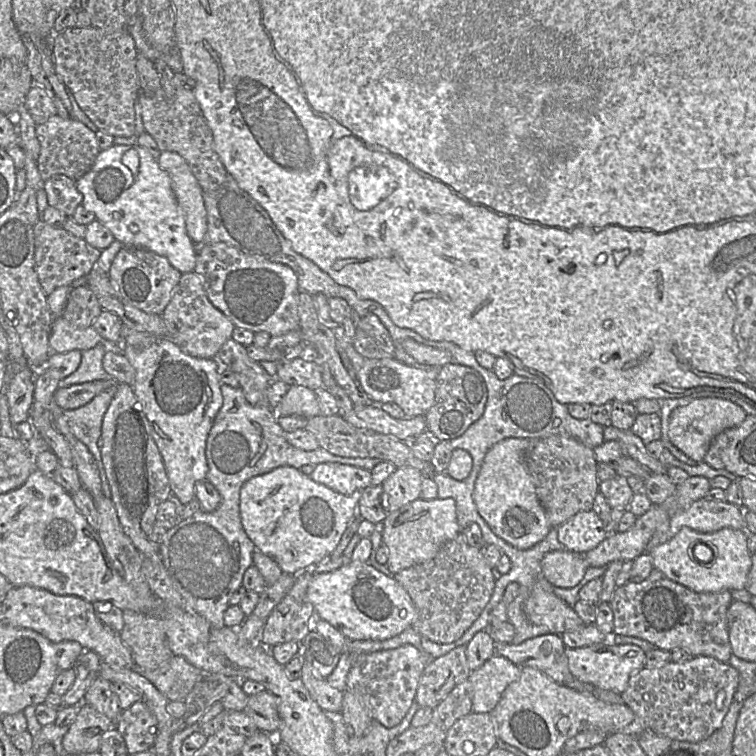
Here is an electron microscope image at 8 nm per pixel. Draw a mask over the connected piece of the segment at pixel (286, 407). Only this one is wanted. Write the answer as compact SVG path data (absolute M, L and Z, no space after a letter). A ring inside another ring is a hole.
M290 386L276 413L277 416L317 416L320 414L320 407L316 393L305 386Z

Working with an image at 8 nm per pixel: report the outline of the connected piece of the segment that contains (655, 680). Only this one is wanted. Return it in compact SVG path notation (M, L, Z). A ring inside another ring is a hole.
M697 656L687 662L671 661L655 668L645 666L630 678L621 696L624 704L656 734L695 743L722 726L738 685L739 672L729 663Z

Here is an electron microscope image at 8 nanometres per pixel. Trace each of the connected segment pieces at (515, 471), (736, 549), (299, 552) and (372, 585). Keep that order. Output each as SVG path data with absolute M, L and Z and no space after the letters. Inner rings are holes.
M510 437L494 444L484 457L473 492L473 500L478 513L486 521L491 531L520 550L533 547L542 541L552 529L545 510L537 497L526 465L526 454L532 442L532 439Z
M683 527L672 539L650 551L655 569L663 572L669 579L697 593L720 592L722 590L745 589L752 566L752 554L747 545L749 533L744 530L723 528L713 533L700 533ZM696 544L708 545L714 554L709 564L698 562L693 555Z
M280 466L268 473L254 476L243 484L239 505L241 523L247 536L259 551L273 558L284 573L298 575L308 566L331 555L347 526L357 515L360 498L361 491L343 495L316 483L300 469Z
M350 561L326 573L313 574L306 592L318 618L327 621L349 640L387 640L411 627L416 609L406 590L368 562Z

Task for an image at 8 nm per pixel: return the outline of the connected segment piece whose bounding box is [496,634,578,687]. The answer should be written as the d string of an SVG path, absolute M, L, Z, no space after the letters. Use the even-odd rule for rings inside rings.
M559 634L540 635L518 645L496 642L496 654L507 658L520 667L534 667L555 682L567 687L569 682L578 680L569 670L566 646Z

